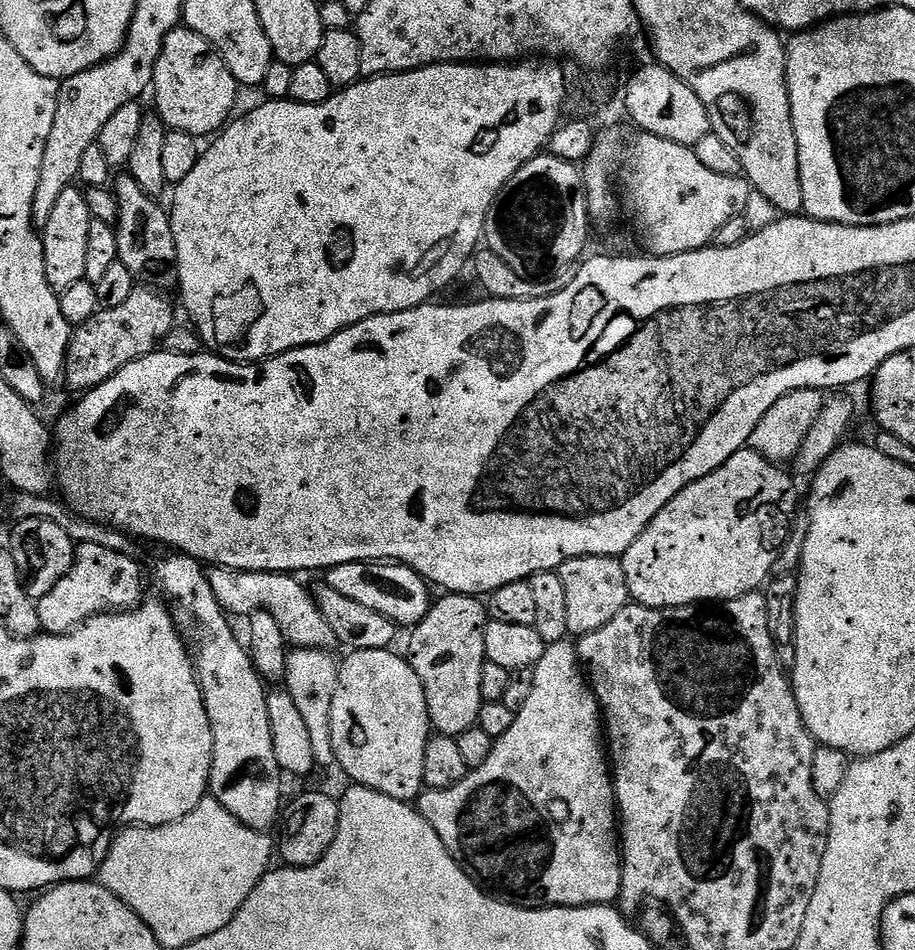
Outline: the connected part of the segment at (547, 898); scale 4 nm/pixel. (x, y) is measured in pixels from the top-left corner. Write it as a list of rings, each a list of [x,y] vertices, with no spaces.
[[[561,642],[545,647],[542,658],[531,669],[532,689],[530,698],[526,698],[526,706],[516,713],[514,726],[506,730],[495,740],[490,750],[490,758],[482,762],[482,766],[471,769],[458,786],[450,786],[446,790],[433,788],[421,791],[414,807],[426,822],[442,838],[442,846],[457,860],[465,874],[474,883],[487,886],[489,896],[514,904],[518,908],[585,908],[591,904],[611,905],[620,895],[620,865],[622,863],[622,844],[618,839],[618,813],[616,811],[616,792],[612,789],[610,764],[606,759],[606,748],[602,743],[602,717],[600,703],[596,701],[596,694],[588,684],[588,678],[580,666],[580,659],[576,657],[575,647],[571,643]]]

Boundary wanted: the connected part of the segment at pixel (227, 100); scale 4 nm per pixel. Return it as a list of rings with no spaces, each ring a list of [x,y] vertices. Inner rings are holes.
[[[187,26],[176,28],[169,34],[162,46],[162,54],[158,54],[150,89],[151,95],[156,95],[155,115],[163,120],[165,128],[197,138],[219,133],[233,115],[236,91],[238,85],[234,74],[230,74],[220,53],[202,38],[202,34]]]

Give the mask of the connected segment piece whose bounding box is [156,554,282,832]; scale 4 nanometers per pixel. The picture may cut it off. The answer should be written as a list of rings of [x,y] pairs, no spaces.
[[[168,555],[172,556],[156,564],[156,584],[164,591],[163,599],[170,605],[172,618],[194,657],[196,680],[204,691],[204,705],[212,731],[210,794],[222,802],[238,822],[256,832],[268,832],[277,827],[282,816],[282,769],[278,766],[278,758],[274,758],[274,738],[270,738],[266,681],[257,674],[241,637],[239,640],[232,633],[229,617],[210,588],[205,565],[193,556]]]

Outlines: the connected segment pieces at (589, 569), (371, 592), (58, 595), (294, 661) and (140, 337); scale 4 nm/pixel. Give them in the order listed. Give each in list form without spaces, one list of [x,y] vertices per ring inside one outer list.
[[[579,556],[566,561],[558,571],[566,593],[566,626],[573,637],[602,630],[630,602],[624,565],[615,556]]]
[[[350,562],[339,564],[327,569],[326,582],[338,594],[350,598],[353,602],[359,602],[369,610],[378,610],[386,618],[390,618],[401,629],[411,630],[426,618],[426,614],[432,609],[433,596],[428,594],[430,585],[428,581],[405,564],[395,562]]]
[[[80,542],[76,544],[74,566],[70,566],[66,578],[62,578],[50,594],[36,601],[36,609],[41,629],[49,636],[61,636],[103,612],[131,610],[141,600],[140,568],[126,553],[104,544]]]
[[[295,648],[288,653],[288,670],[284,675],[284,684],[290,698],[294,698],[294,706],[302,713],[306,721],[306,730],[310,733],[310,746],[312,747],[312,759],[315,767],[333,768],[337,767],[336,755],[332,749],[332,731],[330,730],[330,710],[334,706],[334,690],[338,690],[338,674],[340,664],[335,660],[331,651],[324,651],[323,648]]]
[[[138,286],[122,306],[100,308],[85,324],[79,325],[68,347],[63,383],[69,384],[76,394],[89,392],[118,374],[122,366],[157,351],[178,324],[176,312],[164,296],[167,295],[157,289]]]

